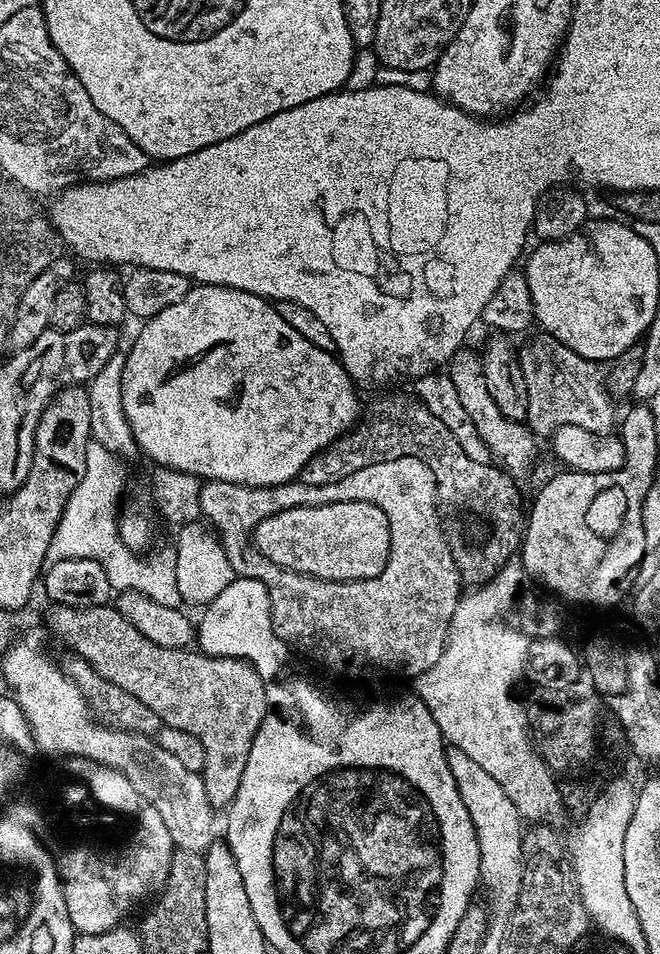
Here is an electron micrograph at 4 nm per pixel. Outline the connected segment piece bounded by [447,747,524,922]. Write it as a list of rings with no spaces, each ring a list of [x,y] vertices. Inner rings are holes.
[[[454,747],[447,749],[448,765],[450,774],[454,774],[454,782],[458,786],[458,794],[462,794],[462,802],[466,802],[466,810],[470,810],[470,818],[476,827],[476,837],[480,847],[480,878],[482,888],[488,891],[488,896],[492,899],[490,912],[501,922],[507,921],[511,917],[512,911],[516,909],[516,899],[520,893],[520,874],[522,871],[522,861],[524,852],[520,849],[522,839],[522,817],[506,798],[506,790],[474,762],[474,758],[462,754],[462,750]]]

